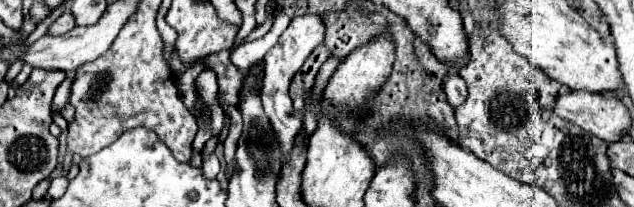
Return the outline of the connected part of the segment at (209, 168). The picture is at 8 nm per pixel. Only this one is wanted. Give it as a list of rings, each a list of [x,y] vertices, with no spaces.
[[[210,154],[210,156],[204,158],[204,168],[202,168],[202,172],[206,174],[206,178],[216,178],[216,176],[218,176],[218,172],[220,172],[220,162],[218,162],[218,158],[216,158],[214,154]]]

